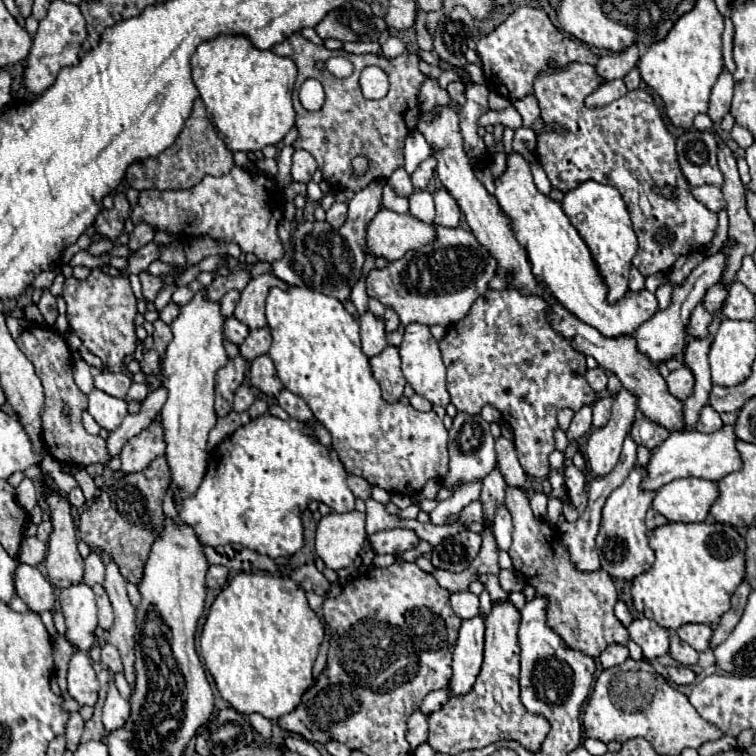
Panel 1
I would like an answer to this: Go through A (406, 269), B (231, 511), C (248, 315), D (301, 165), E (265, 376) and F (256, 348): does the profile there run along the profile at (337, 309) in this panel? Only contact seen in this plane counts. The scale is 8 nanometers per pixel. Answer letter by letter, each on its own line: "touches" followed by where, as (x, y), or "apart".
A: apart
B: touches (340, 460)
C: touches (267, 297)
D: apart
E: touches (275, 370)
F: touches (271, 339)

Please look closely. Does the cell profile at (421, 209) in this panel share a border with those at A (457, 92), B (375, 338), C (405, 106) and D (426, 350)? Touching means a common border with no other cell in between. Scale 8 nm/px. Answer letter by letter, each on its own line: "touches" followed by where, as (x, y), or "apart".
A: apart
B: apart
C: apart
D: apart

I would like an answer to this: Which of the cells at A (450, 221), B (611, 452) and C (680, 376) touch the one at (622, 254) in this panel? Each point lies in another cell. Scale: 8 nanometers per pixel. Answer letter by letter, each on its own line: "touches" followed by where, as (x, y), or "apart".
A: apart
B: apart
C: apart

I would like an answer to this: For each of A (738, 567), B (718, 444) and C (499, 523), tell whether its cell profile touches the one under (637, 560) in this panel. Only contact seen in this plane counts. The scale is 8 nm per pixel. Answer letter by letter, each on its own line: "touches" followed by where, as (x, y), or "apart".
A: touches (652, 562)
B: touches (644, 479)
C: apart

